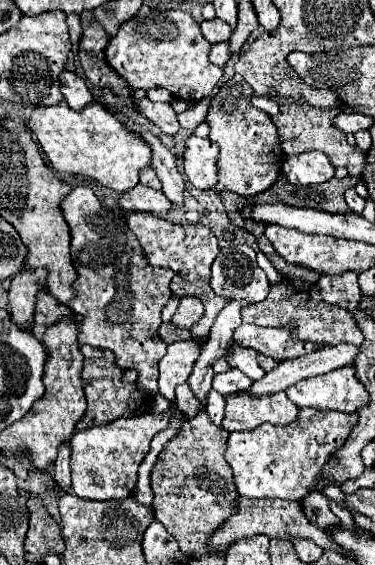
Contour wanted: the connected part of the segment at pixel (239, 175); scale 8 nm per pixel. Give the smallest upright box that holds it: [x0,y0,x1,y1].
[207,75,285,197]

